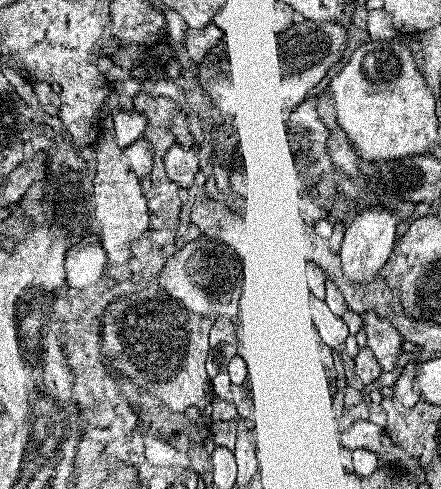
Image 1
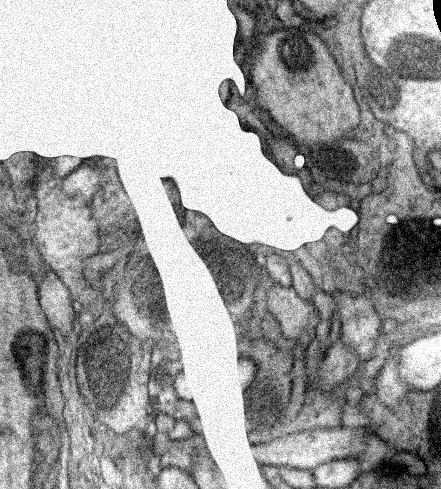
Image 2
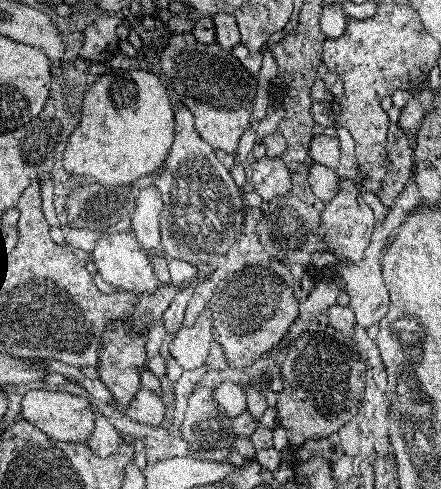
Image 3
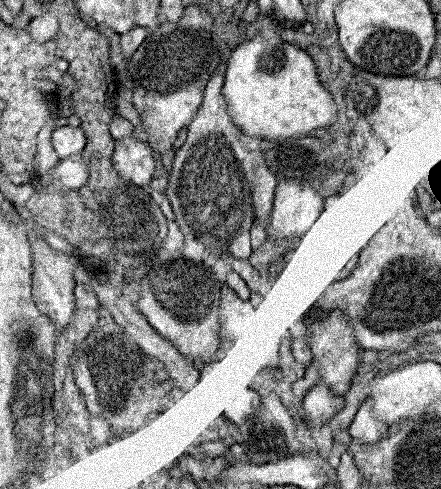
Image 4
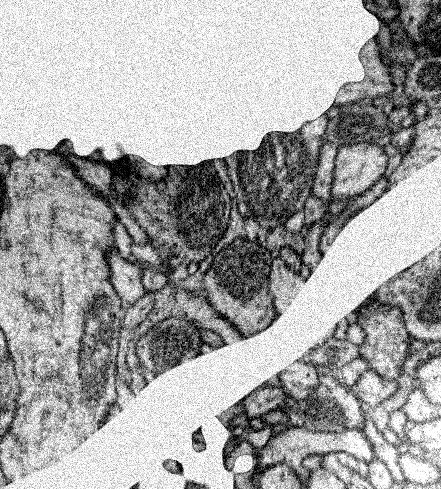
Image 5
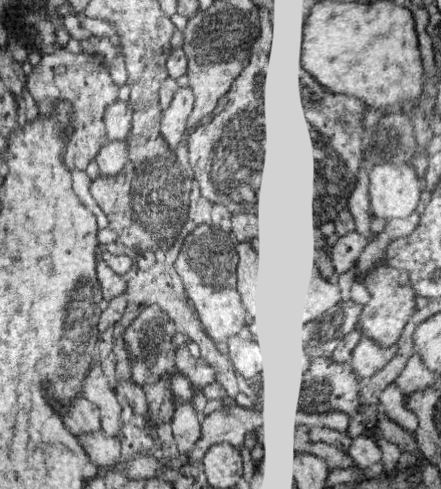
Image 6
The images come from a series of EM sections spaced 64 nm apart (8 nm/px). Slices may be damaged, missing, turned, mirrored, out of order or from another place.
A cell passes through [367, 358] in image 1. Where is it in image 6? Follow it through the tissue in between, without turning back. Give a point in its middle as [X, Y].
[368, 359]

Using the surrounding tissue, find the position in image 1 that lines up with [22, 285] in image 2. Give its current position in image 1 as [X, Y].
[56, 239]

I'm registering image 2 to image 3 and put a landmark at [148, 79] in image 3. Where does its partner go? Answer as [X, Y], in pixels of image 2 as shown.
[268, 40]

